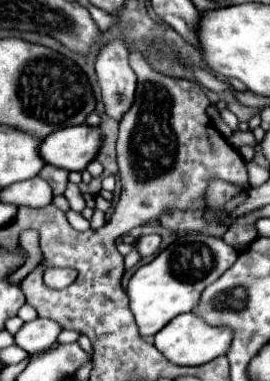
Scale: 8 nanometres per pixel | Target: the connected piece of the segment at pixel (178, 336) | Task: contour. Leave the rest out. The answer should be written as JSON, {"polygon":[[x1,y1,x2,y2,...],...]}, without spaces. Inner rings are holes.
{"polygon":[[184,313,174,317,164,329,160,329,154,335,154,347,168,357,174,365,202,365,208,363,220,355,226,355,232,341,232,331,228,327,212,327,206,325,204,319,200,319,194,313]]}

